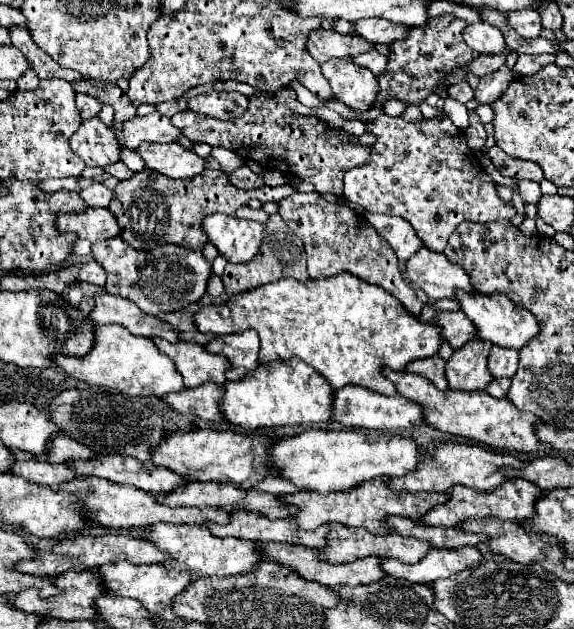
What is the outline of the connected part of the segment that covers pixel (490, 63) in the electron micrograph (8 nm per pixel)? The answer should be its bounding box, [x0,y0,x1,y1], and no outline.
[470,51,510,77]

